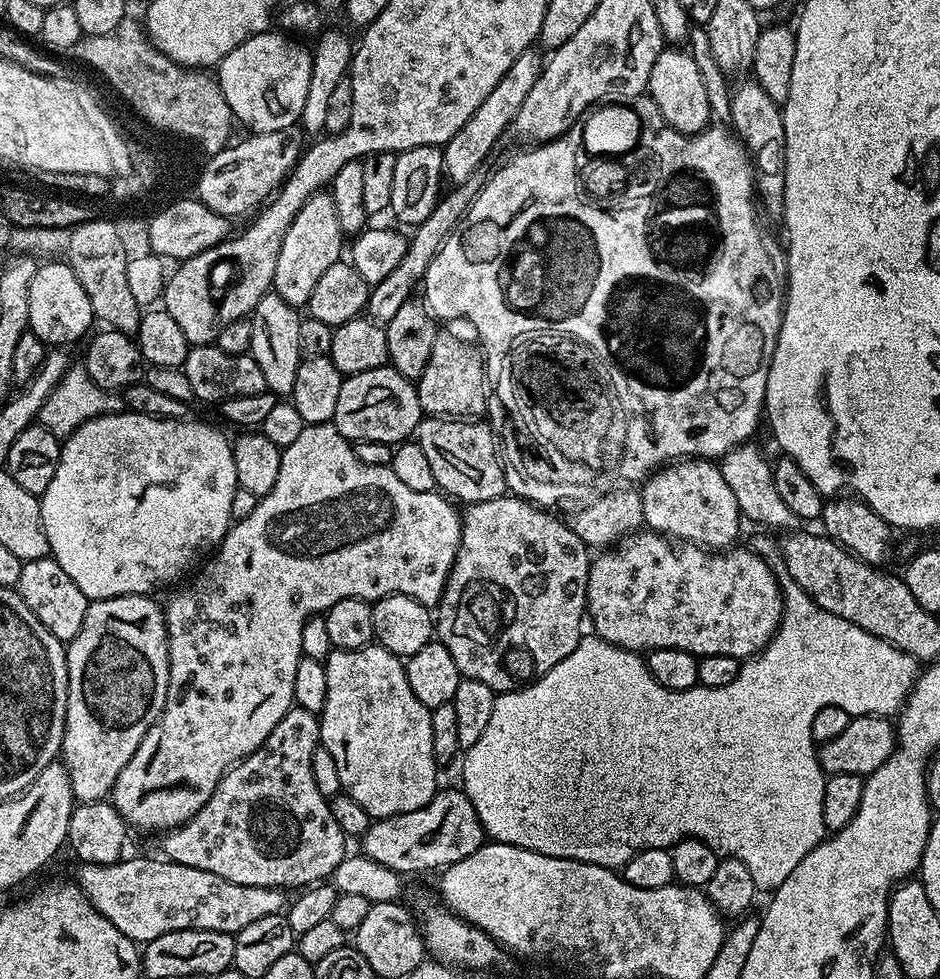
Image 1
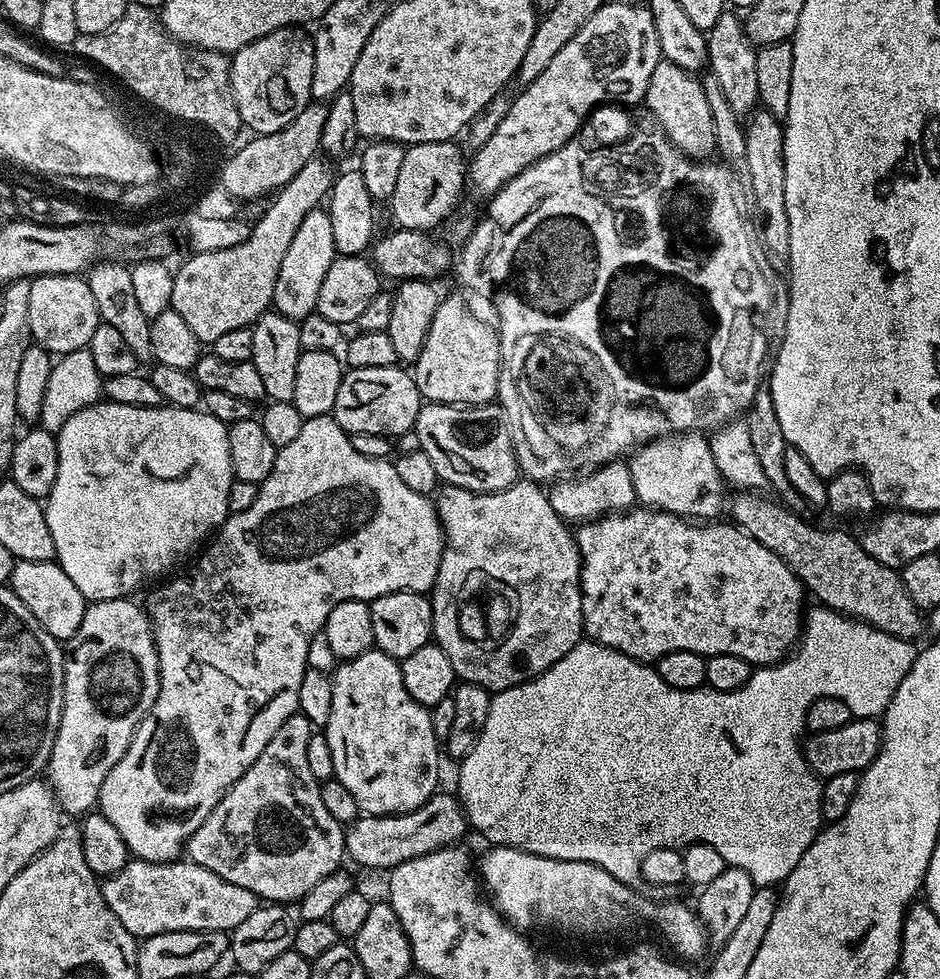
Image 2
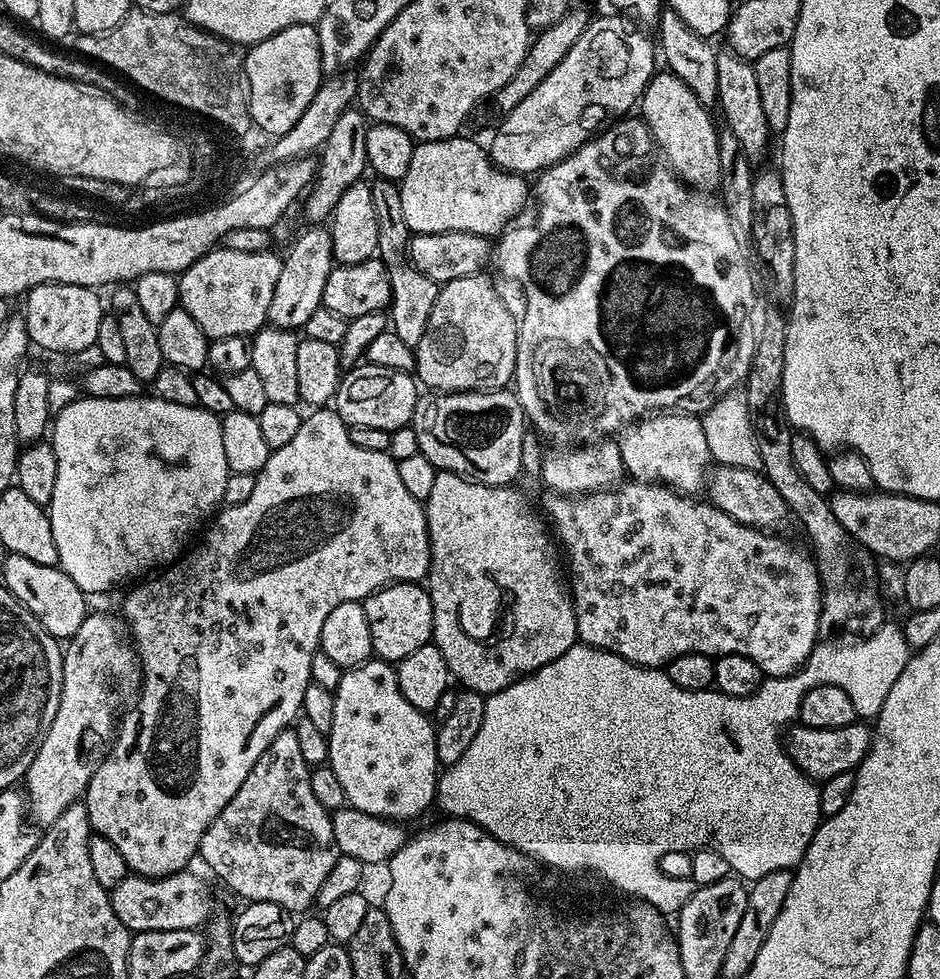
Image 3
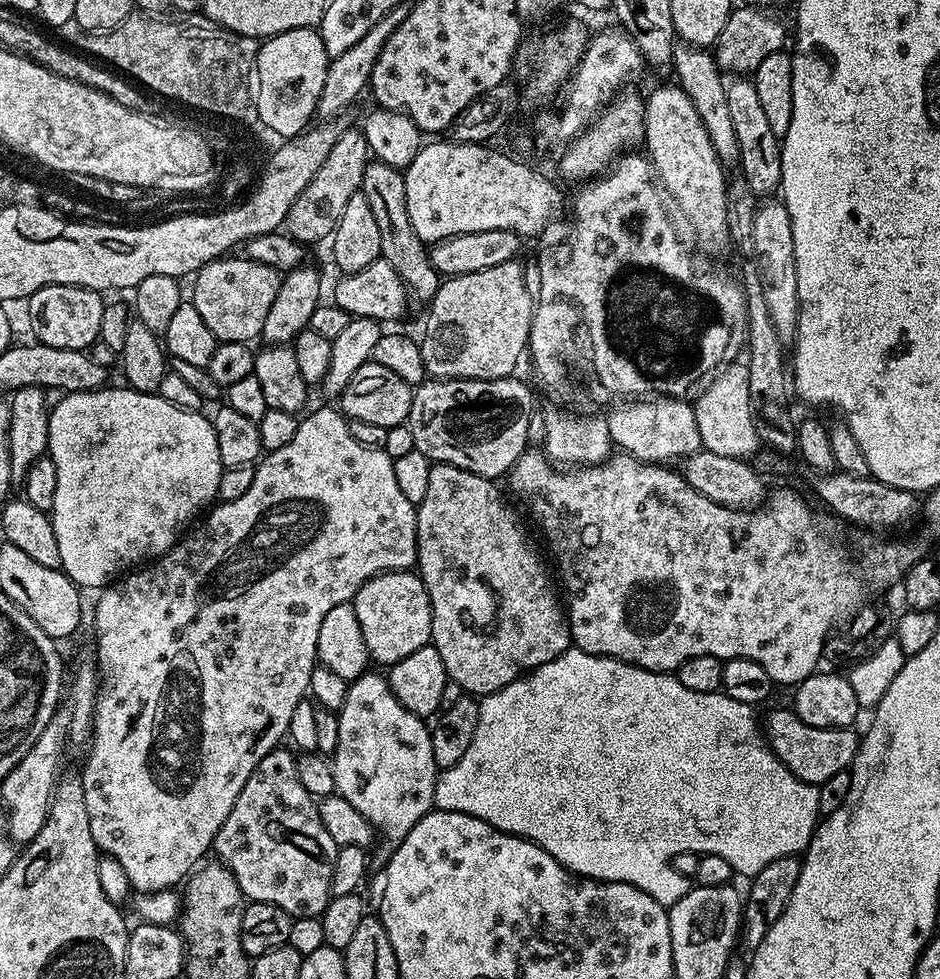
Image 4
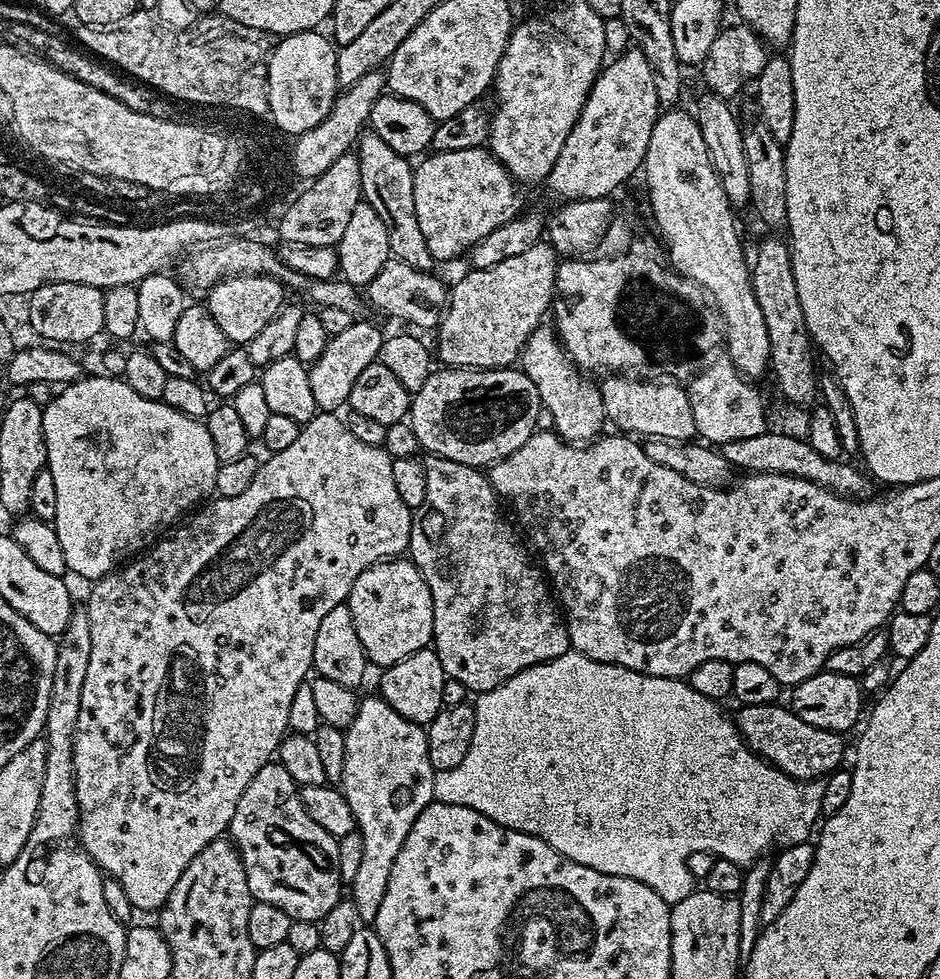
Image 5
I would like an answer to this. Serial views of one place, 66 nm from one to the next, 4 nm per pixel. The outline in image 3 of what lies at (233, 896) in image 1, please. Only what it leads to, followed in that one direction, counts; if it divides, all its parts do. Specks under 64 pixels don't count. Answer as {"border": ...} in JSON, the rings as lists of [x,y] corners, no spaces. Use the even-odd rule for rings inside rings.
{"border":[[[192,870],[175,872],[169,876],[138,876],[129,874],[118,886],[111,889],[114,914],[135,934],[146,930],[186,930],[199,929],[207,925],[208,916],[208,884]]]}

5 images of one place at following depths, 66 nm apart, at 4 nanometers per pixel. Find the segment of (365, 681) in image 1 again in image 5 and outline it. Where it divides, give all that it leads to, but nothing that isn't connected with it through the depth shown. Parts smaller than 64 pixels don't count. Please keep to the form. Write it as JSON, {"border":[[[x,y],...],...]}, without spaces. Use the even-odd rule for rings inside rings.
{"border":[[[372,694],[359,701],[356,706],[356,717],[354,722],[350,722],[350,726],[344,729],[344,741],[346,742],[346,766],[342,766],[342,778],[339,782],[339,789],[344,793],[346,802],[350,806],[350,810],[356,819],[356,826],[362,838],[362,863],[358,866],[357,873],[350,882],[350,899],[354,902],[354,906],[358,910],[358,918],[361,925],[375,925],[378,918],[378,910],[382,906],[382,898],[386,898],[386,886],[390,882],[390,870],[396,868],[396,860],[400,857],[402,850],[402,842],[406,842],[406,834],[410,834],[410,826],[414,826],[414,822],[418,818],[418,814],[422,814],[422,810],[426,810],[426,806],[433,803],[432,795],[434,794],[434,778],[436,777],[436,769],[430,766],[430,754],[428,753],[428,734],[421,725],[410,722],[406,718],[402,718],[402,714],[398,714],[398,710],[394,710],[394,706],[387,704],[378,694]]]}

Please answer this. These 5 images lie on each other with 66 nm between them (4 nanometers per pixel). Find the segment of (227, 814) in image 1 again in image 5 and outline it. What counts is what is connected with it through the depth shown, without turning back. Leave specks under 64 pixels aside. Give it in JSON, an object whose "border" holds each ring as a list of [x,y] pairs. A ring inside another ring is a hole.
{"border":[[[269,762],[250,778],[250,786],[242,790],[234,818],[228,824],[228,832],[233,844],[240,851],[246,870],[246,882],[250,882],[253,897],[259,903],[278,906],[293,920],[315,920],[322,917],[342,899],[342,881],[338,870],[338,840],[326,829],[318,826],[314,818],[304,809],[298,786],[290,774],[278,762]]]}

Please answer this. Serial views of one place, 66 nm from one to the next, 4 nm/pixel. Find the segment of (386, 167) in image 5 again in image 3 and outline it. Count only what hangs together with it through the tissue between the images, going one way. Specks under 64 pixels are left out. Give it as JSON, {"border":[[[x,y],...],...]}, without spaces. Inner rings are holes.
{"border":[[[379,178],[371,181],[374,194],[374,214],[378,217],[378,259],[386,266],[390,278],[390,331],[398,334],[406,346],[415,349],[426,334],[426,322],[430,322],[430,310],[434,310],[434,298],[438,298],[440,285],[434,283],[422,270],[418,270],[406,259],[410,233],[406,217],[402,215],[402,198],[399,187],[393,181]]]}

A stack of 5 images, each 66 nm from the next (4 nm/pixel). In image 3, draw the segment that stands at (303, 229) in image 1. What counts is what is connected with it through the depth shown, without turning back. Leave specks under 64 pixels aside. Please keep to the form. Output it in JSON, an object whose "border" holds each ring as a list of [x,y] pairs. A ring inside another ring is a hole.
{"border":[[[308,226],[293,242],[292,249],[283,253],[282,274],[278,274],[278,286],[274,286],[268,324],[274,328],[303,329],[310,314],[323,305],[322,290],[326,290],[326,278],[330,278],[333,267],[331,231],[324,226]]]}

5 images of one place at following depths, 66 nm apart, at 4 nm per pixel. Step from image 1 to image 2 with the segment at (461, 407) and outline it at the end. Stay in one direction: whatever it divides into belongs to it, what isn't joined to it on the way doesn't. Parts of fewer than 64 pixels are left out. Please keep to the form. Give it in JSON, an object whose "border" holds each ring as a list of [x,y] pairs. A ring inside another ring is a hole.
{"border":[[[445,295],[434,314],[434,322],[430,322],[430,334],[426,334],[422,354],[418,354],[414,365],[416,385],[421,397],[430,404],[493,403],[497,399],[496,391],[500,388],[500,351],[502,345],[497,329],[471,316],[462,297]]]}

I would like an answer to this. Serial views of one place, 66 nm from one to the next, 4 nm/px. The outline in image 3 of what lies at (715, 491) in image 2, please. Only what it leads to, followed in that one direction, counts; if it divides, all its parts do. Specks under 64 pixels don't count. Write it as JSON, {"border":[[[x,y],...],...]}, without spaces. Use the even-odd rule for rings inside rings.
{"border":[[[668,410],[651,418],[641,418],[619,433],[624,471],[636,482],[663,484],[681,494],[696,494],[699,488],[701,491],[705,487],[710,471],[706,433],[699,415],[683,416],[676,411]]]}

